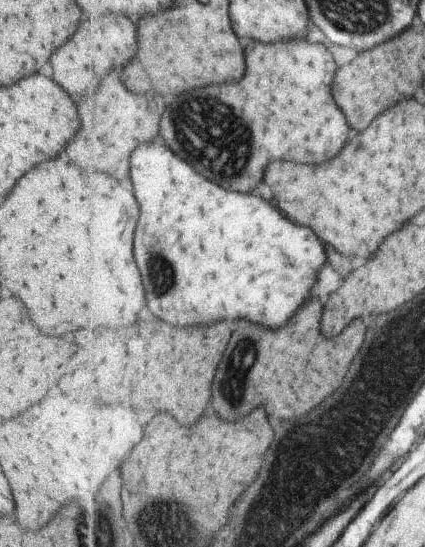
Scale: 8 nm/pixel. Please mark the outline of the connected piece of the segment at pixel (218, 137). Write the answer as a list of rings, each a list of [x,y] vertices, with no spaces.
[[[306,40],[262,44],[262,46],[260,42],[252,42],[246,50],[246,64],[248,74],[246,78],[242,78],[242,82],[222,84],[218,88],[208,86],[202,88],[200,92],[192,90],[178,96],[168,106],[166,118],[162,120],[162,136],[166,138],[166,142],[170,142],[170,148],[178,156],[198,166],[202,174],[208,170],[208,178],[212,178],[220,186],[226,186],[226,190],[254,192],[262,182],[266,168],[276,160],[322,164],[336,158],[344,150],[350,126],[332,96],[332,82],[338,66],[326,46],[314,46]]]

